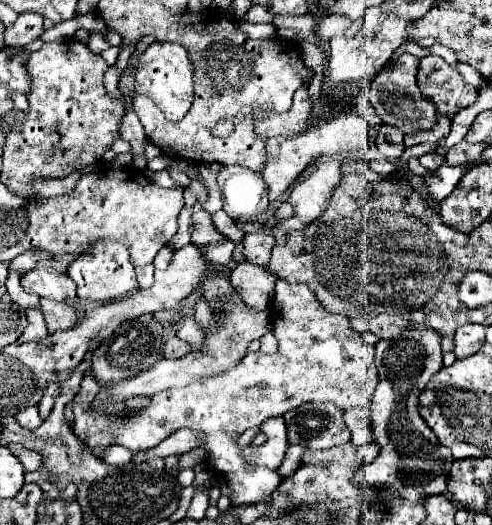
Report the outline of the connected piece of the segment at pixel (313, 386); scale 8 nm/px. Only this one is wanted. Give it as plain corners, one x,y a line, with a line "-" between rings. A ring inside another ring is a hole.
277,280
277,290
275,290
275,298
273,298
273,306
271,306
271,308
275,308
275,310
271,310
271,314
275,314
275,318
273,318
273,334
275,334
275,338
277,338
278,342
277,354
267,355
263,354
263,352
249,352
249,354
243,358
241,364
237,364
235,368
231,368
231,370
227,370
227,372
223,372
223,374
207,376
207,378
203,378
203,380
197,380
197,382
185,386
185,388
173,388
173,390
163,390
163,392
155,394
153,400
151,400
151,406
145,408
143,412
135,414
135,416
103,416
103,414
93,414
91,410
83,410
81,406
75,406
75,408
73,408
73,412
75,412
73,434
75,434
79,440
83,440
87,446
91,446
91,448
93,448
93,446
121,444
121,446
125,446
125,448
129,448
129,450
133,450
133,452
139,452
139,450
149,450
149,448
157,446
161,440
165,440
167,436
171,436
171,434
173,434
175,430
179,430
179,428
201,428
201,432
203,432
203,436
205,436
205,444
203,444
203,446
207,448
210,464
213,464
213,468
215,468
219,474
223,474
223,476
227,478
227,486
231,488
231,504
233,504
233,506
243,506
243,504
255,504
255,502
259,502
259,500
269,500
271,494
273,494
273,490
279,486
281,476
279,476
275,470
261,468
261,466
259,466
259,468
251,468
251,470
245,468
247,462
245,462
243,456
241,456
241,448
237,446
237,438
239,438
247,428
255,428
255,426
259,426
263,420
267,420
267,418
271,418
271,416
285,414
285,412
289,412
289,410
293,410
293,408
297,408
297,406
301,406
301,404
305,404
305,402
333,402
333,404
339,406
341,410
347,410
347,408
367,408
367,406
371,404
371,398
373,398
373,392
375,392
375,386
377,386
377,368
375,368
375,364
373,364
375,348
373,348
373,346
367,346
367,344
363,342
363,338
349,326
349,318
347,318
347,316
327,312
327,310
319,304
319,300
315,298
315,294
307,288
307,284
291,284
291,282
287,282
287,280

